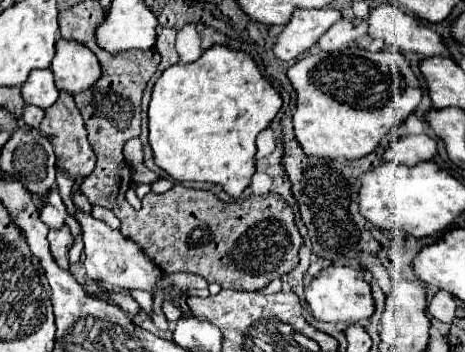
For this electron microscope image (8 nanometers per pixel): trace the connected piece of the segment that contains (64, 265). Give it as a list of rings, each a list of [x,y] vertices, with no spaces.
[[[65,225],[63,229],[51,229],[49,231],[49,243],[51,243],[51,253],[57,261],[57,265],[61,269],[69,269],[69,261],[67,261],[67,253],[73,247],[73,237],[69,227]]]

